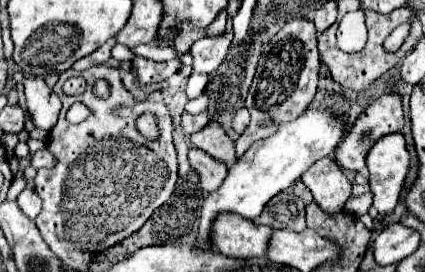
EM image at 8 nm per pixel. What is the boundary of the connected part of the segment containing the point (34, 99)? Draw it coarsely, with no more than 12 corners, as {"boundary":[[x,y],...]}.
{"boundary":[[25,77],[27,111],[51,131],[59,97],[41,77]]}

